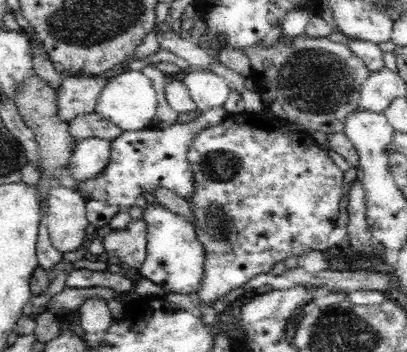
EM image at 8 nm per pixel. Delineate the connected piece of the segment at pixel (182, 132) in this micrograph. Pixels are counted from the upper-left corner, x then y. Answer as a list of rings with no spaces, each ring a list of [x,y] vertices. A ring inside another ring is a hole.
[[[224,106],[202,111],[201,115],[188,123],[176,123],[167,128],[151,126],[138,131],[123,131],[111,141],[108,165],[96,179],[77,183],[86,195],[88,224],[94,228],[109,225],[121,212],[135,205],[136,198],[152,194],[157,188],[166,188],[182,198],[192,197],[194,193],[193,171],[189,165],[187,151],[194,139],[203,129],[218,125],[229,113]]]

